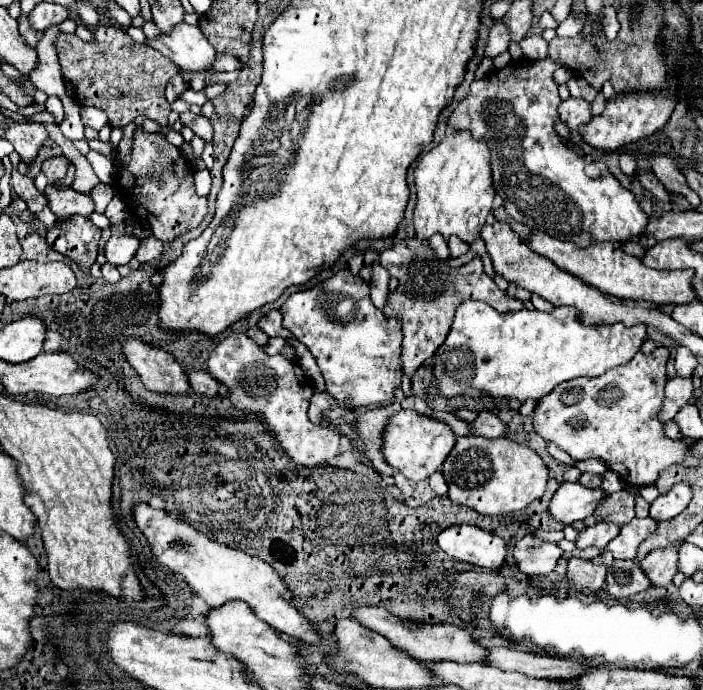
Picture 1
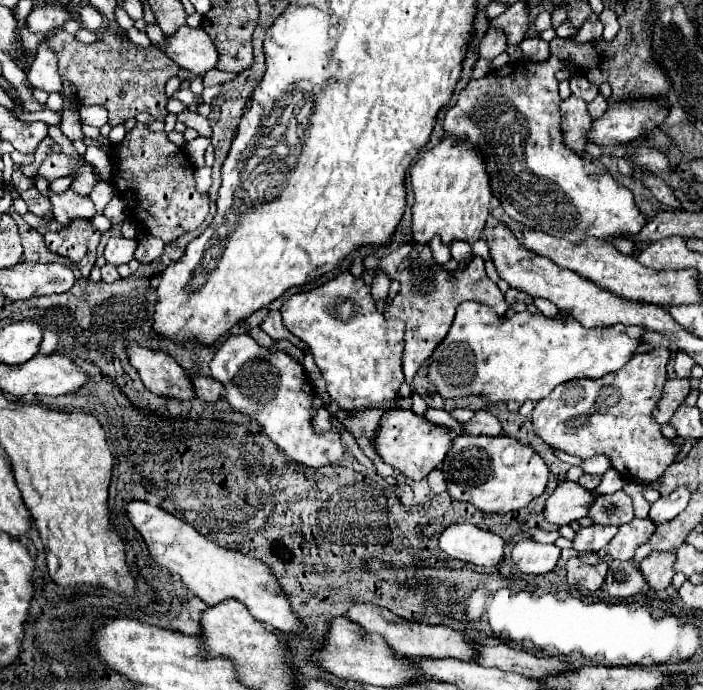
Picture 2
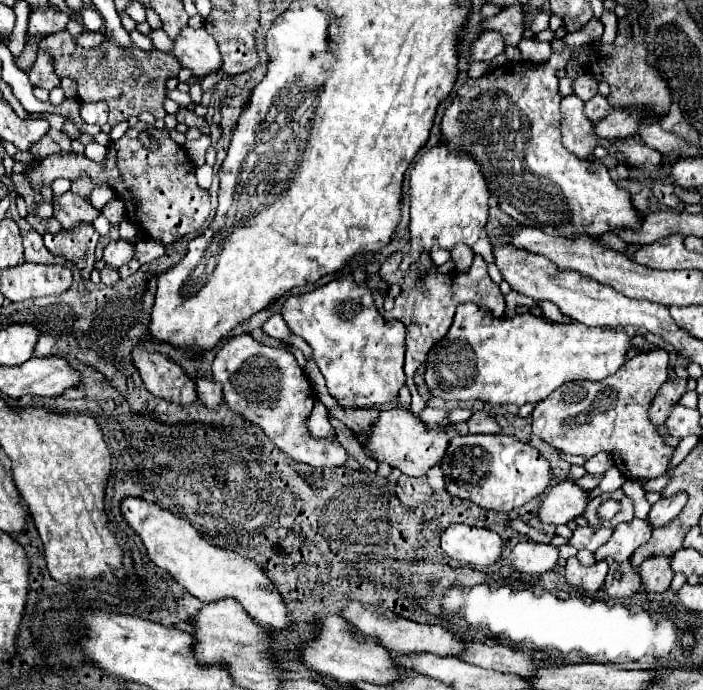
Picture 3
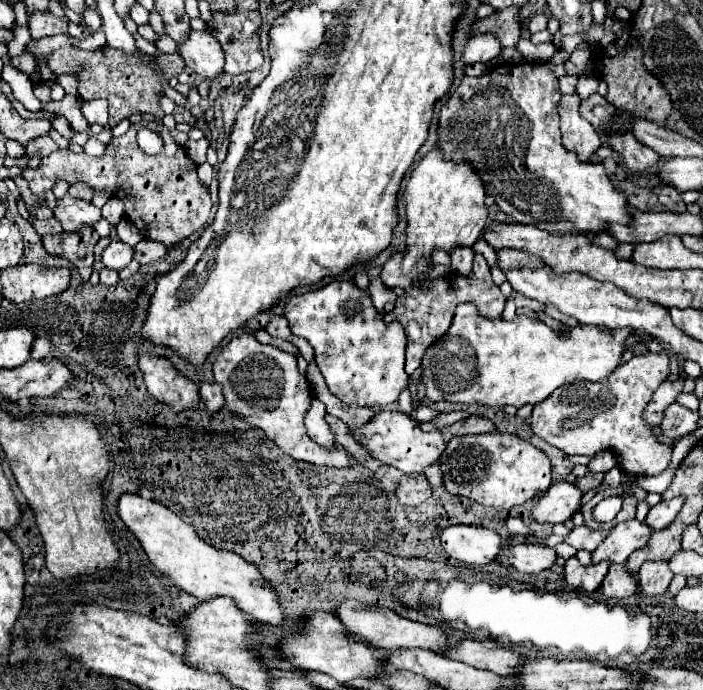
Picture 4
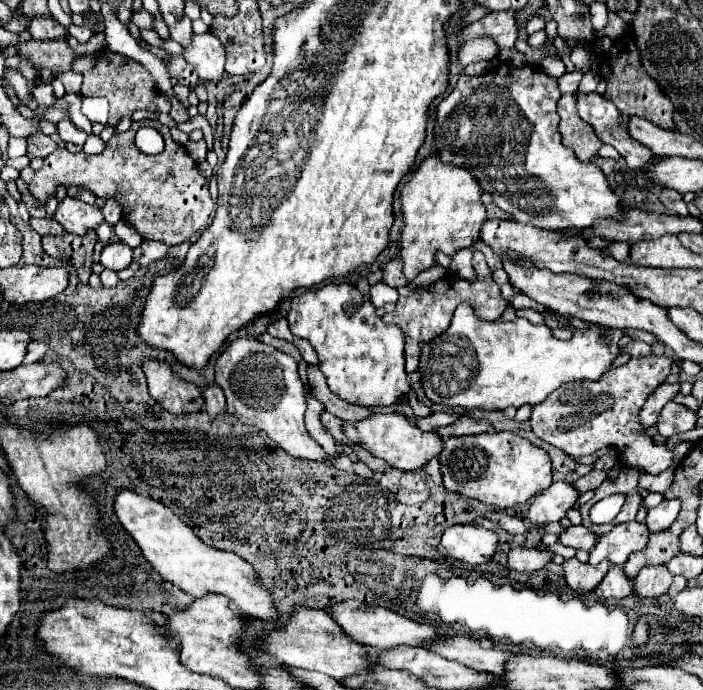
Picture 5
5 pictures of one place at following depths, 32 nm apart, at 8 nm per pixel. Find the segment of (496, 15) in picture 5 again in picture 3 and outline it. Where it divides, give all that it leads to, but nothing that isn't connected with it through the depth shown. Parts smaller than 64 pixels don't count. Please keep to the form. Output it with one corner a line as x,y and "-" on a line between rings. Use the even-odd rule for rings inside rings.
522,4
508,6
498,16
486,18
484,20
484,28
486,30
498,30
498,32
502,32
504,40
506,40
506,46
518,46
518,42
522,40
524,28
526,28

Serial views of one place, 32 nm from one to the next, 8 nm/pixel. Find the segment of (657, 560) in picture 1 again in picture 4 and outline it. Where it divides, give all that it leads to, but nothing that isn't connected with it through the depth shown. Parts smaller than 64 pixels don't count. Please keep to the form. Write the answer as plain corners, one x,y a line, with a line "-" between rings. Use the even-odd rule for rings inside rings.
658,560
658,562
644,562
640,566
640,572
638,572
638,582
640,582
640,592
642,594
650,594
650,596
656,596
656,594
664,594
670,586
670,580
672,580
672,570
668,568
668,562
666,560

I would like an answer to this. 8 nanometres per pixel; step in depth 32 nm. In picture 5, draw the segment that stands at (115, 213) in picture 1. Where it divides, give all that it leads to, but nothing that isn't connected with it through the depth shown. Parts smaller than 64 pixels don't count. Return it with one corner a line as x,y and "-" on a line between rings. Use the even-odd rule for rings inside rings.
110,198
110,200
104,204
102,214
104,214
104,220
106,220
110,226
114,226
116,222
120,222
120,220
122,220
122,206
120,206
120,202
114,200
114,198

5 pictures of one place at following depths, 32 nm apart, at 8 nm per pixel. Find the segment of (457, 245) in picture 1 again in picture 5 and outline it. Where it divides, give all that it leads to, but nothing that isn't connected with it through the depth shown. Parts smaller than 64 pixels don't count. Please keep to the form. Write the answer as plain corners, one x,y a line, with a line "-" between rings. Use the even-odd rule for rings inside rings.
462,248
458,252
454,252
452,256
452,264
450,264
450,272
460,276
460,278
468,278
474,280
474,268
472,268
472,250
470,248

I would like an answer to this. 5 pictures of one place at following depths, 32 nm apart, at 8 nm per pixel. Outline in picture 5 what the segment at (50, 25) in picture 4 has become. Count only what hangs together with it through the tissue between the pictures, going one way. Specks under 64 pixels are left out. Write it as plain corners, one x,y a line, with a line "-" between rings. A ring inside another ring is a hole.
34,16
28,30
34,40
52,40
68,34
68,28
62,26
54,16

